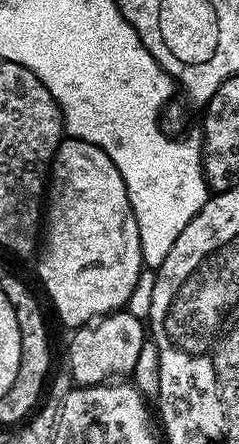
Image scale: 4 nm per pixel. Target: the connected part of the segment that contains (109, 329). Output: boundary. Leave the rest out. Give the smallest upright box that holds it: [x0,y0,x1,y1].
[67,309,147,386]

